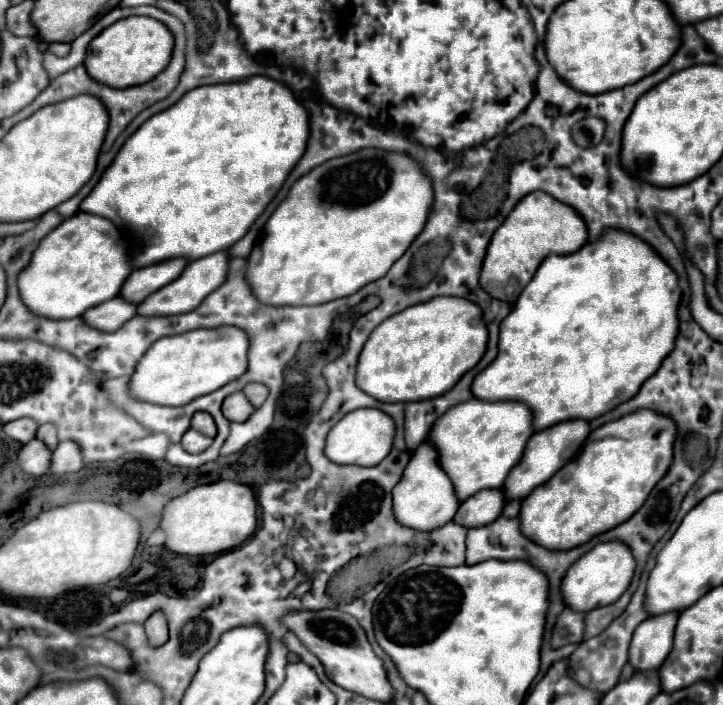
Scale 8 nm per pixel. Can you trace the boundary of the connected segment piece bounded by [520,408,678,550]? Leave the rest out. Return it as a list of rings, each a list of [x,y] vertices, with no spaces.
[[[640,408],[590,432],[576,460],[562,466],[522,502],[522,532],[544,548],[574,548],[626,522],[672,466],[678,428],[672,418]]]

